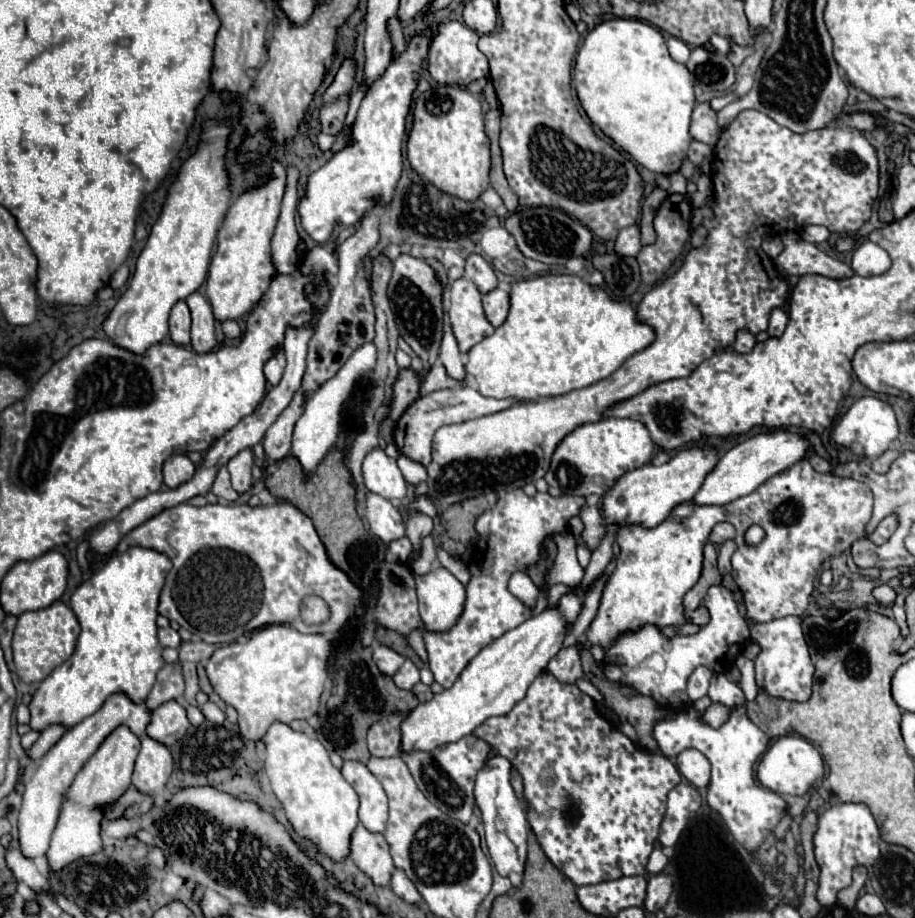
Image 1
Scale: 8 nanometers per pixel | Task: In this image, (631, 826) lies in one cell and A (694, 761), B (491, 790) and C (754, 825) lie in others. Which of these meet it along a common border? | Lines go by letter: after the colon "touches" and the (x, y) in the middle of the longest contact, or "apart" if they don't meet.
A: touches (678, 770)
B: touches (504, 757)
C: touches (665, 755)

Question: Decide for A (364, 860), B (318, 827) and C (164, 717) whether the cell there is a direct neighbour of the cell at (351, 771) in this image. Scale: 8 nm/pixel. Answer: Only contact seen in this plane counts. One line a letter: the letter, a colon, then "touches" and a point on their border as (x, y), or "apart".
A: touches (370, 831)
B: touches (354, 791)
C: apart

